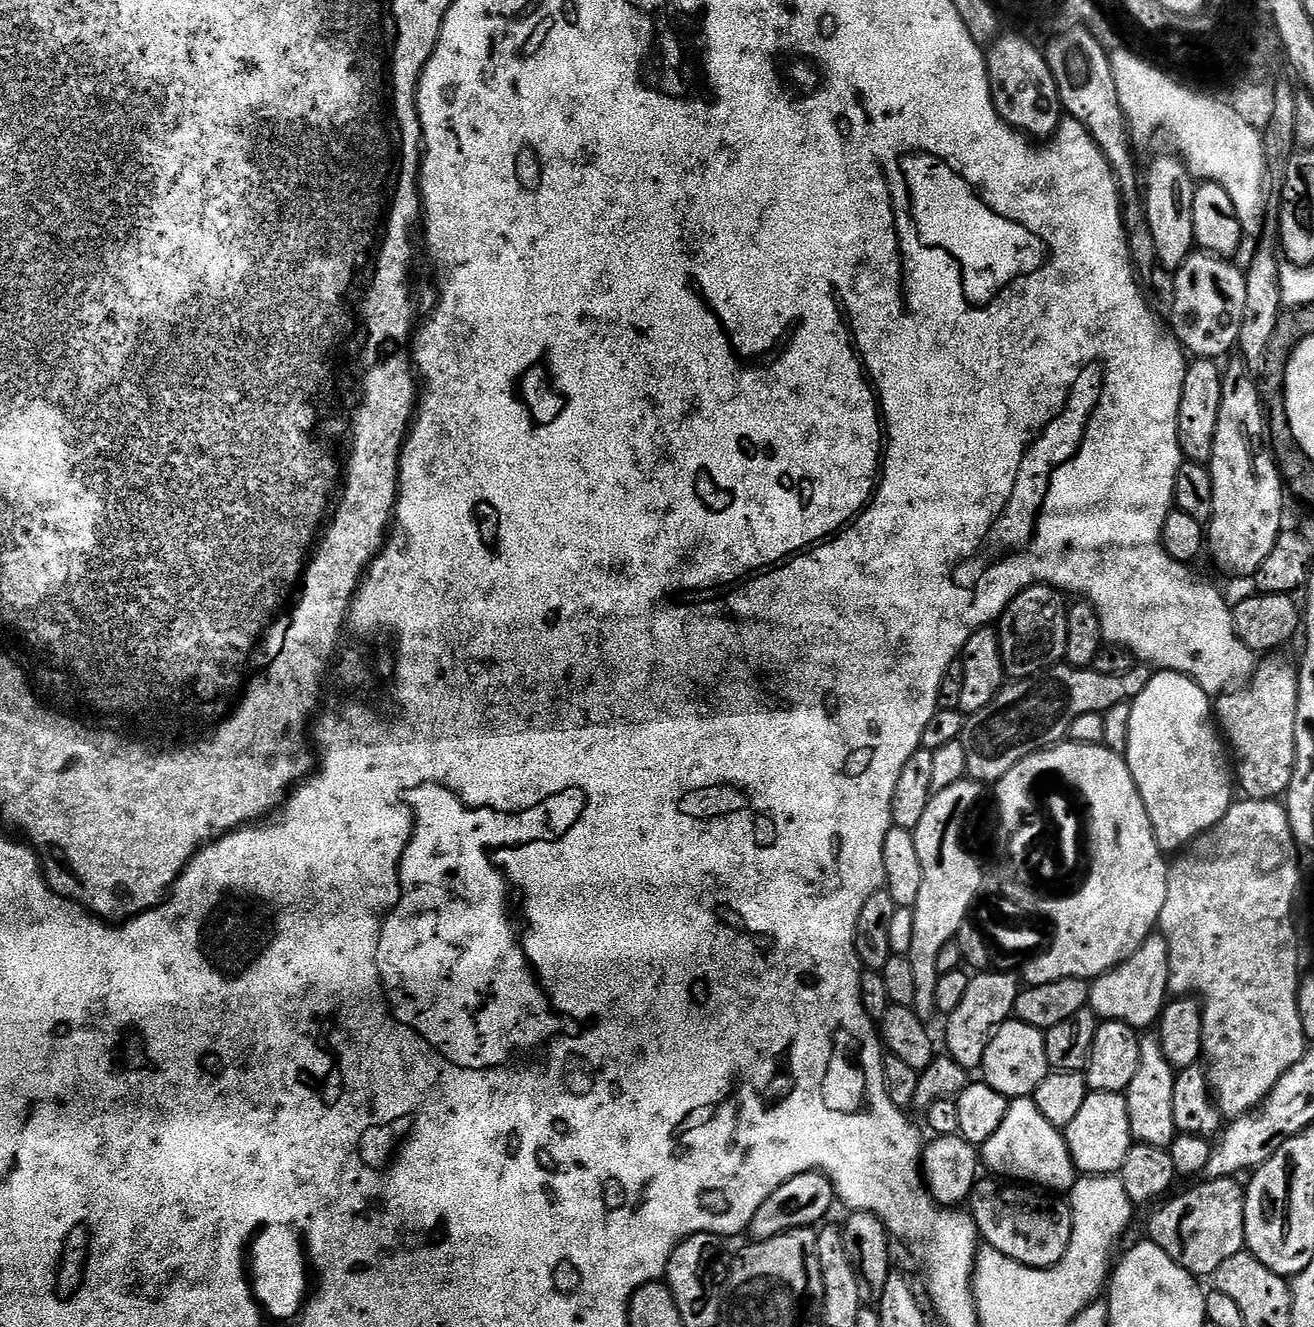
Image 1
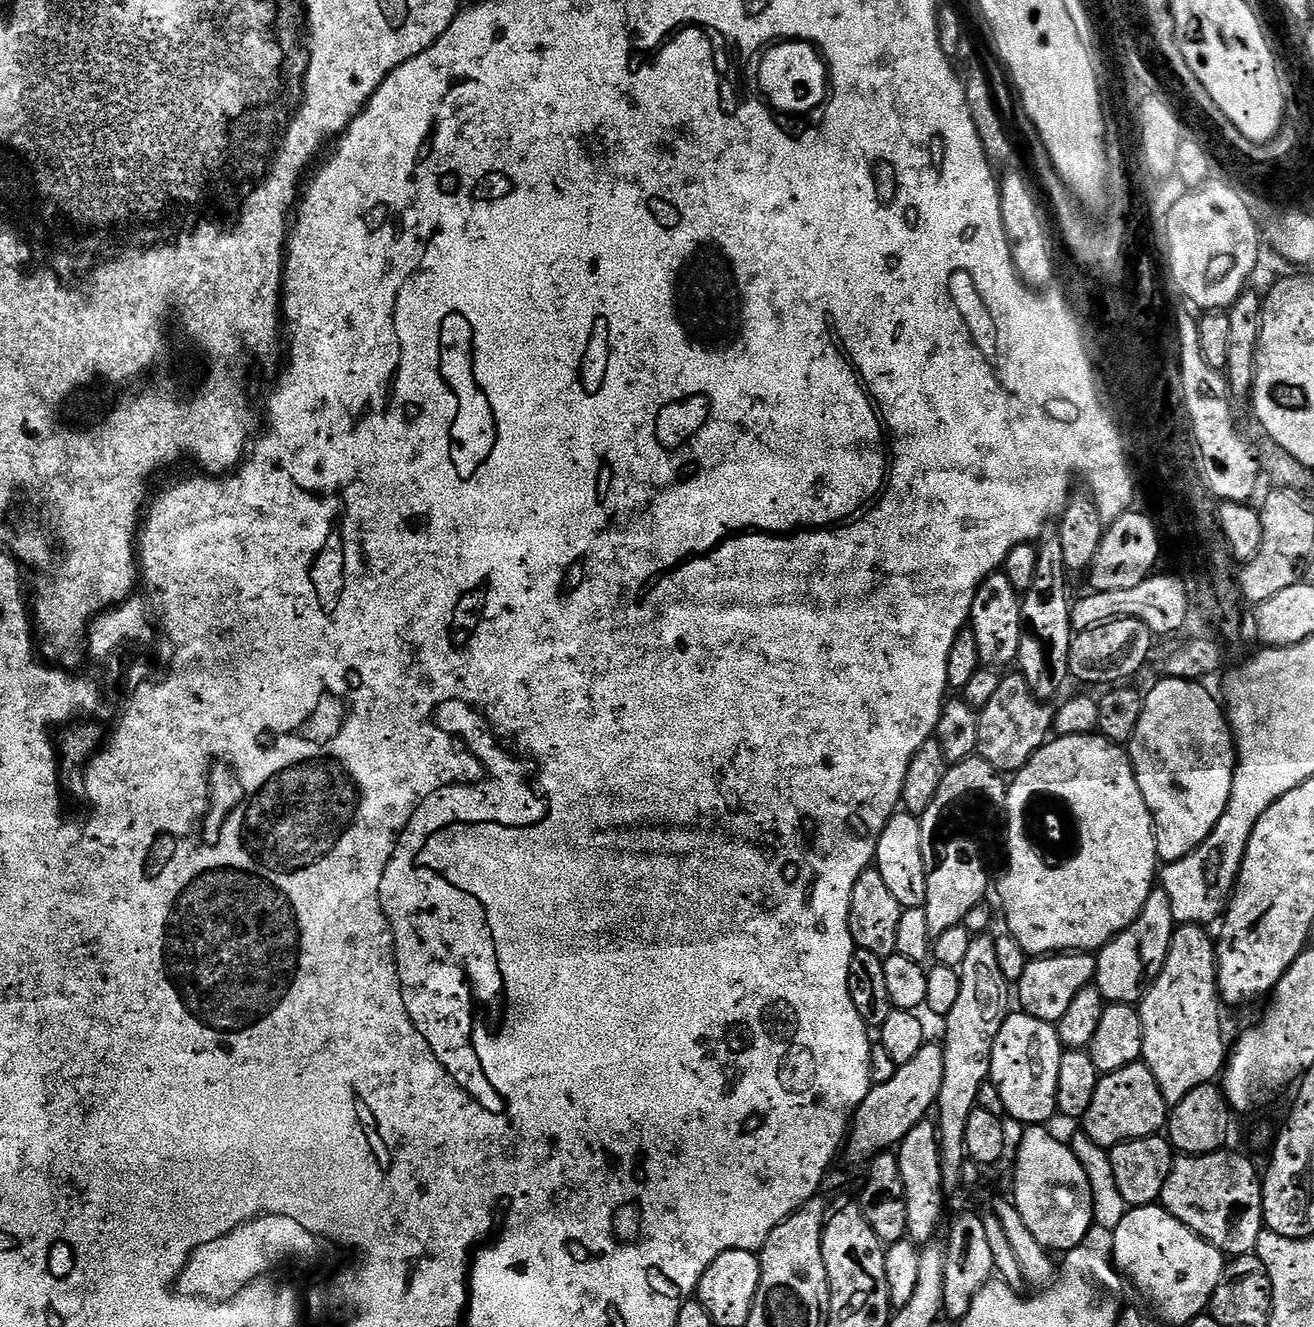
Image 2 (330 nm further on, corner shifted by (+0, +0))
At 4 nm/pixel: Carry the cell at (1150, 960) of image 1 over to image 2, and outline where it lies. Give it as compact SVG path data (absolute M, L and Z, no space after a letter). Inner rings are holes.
M1162 890L1153 891L1135 923L1099 949L1094 984L1100 989L1105 1001L1135 1005L1143 1000L1145 992L1152 987L1152 983L1160 977L1160 971L1164 969L1173 931L1170 898Z

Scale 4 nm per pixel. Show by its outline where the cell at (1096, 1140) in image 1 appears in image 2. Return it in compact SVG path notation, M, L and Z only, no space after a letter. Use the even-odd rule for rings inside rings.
M1142 1062L1101 1075L1096 1081L1094 1102L1082 1118L1083 1135L1088 1136L1099 1148L1111 1150L1116 1144L1155 1136L1165 1131L1170 1106L1162 1098L1162 1090L1154 1074Z

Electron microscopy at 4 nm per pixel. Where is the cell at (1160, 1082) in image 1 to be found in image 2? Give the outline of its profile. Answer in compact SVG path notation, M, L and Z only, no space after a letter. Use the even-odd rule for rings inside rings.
M1182 924L1173 931L1170 950L1168 951L1166 962L1164 963L1164 969L1160 971L1160 977L1152 983L1152 987L1145 992L1143 1000L1139 1001L1138 1004L1140 1021L1142 1022L1142 1063L1144 1063L1144 1065L1146 1065L1154 1074L1154 1078L1162 1090L1162 1098L1169 1106L1175 1106L1178 1102L1182 1102L1182 1100L1198 1086L1213 1083L1213 1081L1221 1075L1222 1069L1226 1063L1224 1032L1220 1029L1220 1008L1222 1009L1222 1001L1218 995L1218 989L1216 987L1216 944L1214 943L1213 937L1211 940L1211 938L1204 932L1207 931L1205 931L1205 929L1199 924Z

